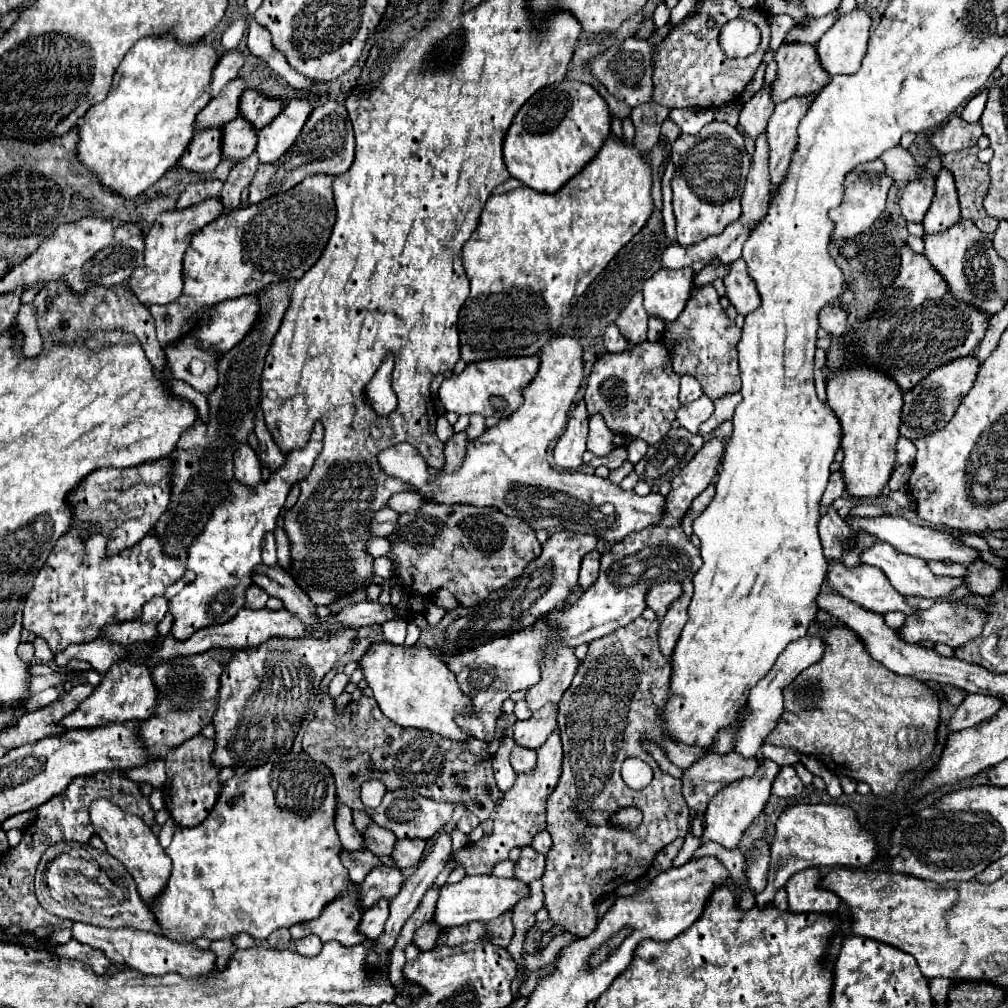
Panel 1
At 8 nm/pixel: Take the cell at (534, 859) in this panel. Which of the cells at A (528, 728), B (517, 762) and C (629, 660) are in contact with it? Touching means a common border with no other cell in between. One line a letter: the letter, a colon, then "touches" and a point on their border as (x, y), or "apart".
A: apart
B: apart
C: touches (544, 867)

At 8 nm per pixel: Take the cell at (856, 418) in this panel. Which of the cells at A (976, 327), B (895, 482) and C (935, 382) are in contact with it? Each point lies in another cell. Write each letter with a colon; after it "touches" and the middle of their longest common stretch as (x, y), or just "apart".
A: touches (870, 369)
B: touches (890, 476)
C: touches (901, 415)

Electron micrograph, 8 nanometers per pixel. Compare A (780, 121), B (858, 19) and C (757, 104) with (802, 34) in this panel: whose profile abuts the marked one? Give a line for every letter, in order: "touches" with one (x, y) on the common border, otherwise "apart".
A: apart
B: touches (826, 30)
C: apart

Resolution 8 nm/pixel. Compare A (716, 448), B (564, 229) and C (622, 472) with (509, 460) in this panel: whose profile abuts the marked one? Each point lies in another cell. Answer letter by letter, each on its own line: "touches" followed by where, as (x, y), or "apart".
A: touches (662, 509)
B: touches (547, 343)
C: touches (612, 482)

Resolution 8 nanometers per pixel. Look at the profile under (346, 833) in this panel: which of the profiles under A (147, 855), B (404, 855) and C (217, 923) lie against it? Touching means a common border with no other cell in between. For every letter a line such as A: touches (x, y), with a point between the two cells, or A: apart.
A: apart
B: apart
C: touches (335, 826)

